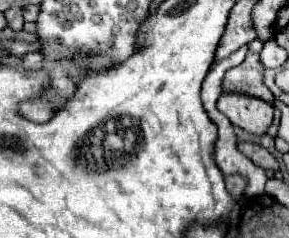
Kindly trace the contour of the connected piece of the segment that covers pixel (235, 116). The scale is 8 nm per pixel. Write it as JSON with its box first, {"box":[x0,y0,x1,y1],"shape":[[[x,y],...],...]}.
{"box":[217,93,273,135],"shape":[[[223,93],[217,101],[217,109],[227,115],[233,125],[257,135],[263,135],[273,119],[273,105],[251,95]]]}

